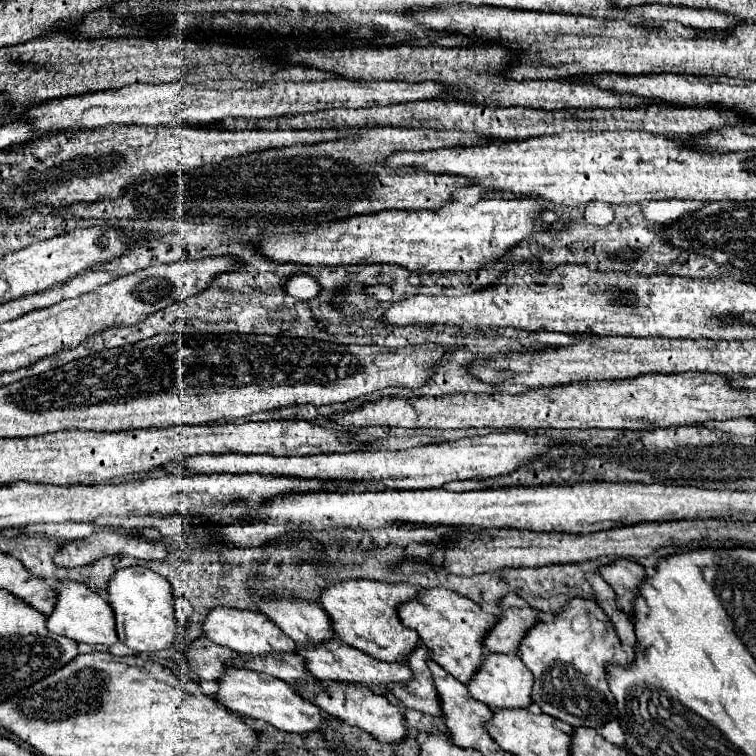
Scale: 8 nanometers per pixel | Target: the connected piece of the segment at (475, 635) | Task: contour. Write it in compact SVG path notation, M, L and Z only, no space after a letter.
M444 588L422 590L416 600L400 604L398 616L404 626L420 634L422 644L432 650L434 662L464 684L472 678L472 674L476 674L480 662L484 660L484 634L488 634L488 628L498 622L496 616L486 614L476 602Z

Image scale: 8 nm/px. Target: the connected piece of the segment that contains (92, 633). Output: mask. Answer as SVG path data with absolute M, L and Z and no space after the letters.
M56 582L56 592L58 592L58 602L56 610L48 616L48 630L66 638L72 638L74 642L82 644L102 644L102 646L112 646L118 642L116 638L116 618L112 616L112 606L108 602L86 588L84 584L78 582Z

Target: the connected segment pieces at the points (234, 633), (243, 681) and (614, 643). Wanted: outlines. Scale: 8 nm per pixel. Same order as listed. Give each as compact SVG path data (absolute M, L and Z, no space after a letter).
M224 606L214 608L204 620L204 632L206 632L206 638L210 638L212 642L228 646L244 656L266 656L274 652L296 654L298 652L298 644L292 642L292 638L288 638L268 616L260 612L252 612L252 610L234 610L234 608L224 608Z
M234 668L234 670L226 670L226 676L218 684L220 684L220 690L216 698L222 706L256 720L264 720L278 730L294 732L294 734L310 734L328 724L328 718L330 718L328 714L324 714L316 704L300 696L290 684L286 684L284 680L272 678L268 674Z
M570 600L552 622L536 624L520 644L522 662L534 674L532 698L544 714L570 724L598 730L618 718L616 698L608 686L608 664L626 666L626 652L610 618L592 600Z

